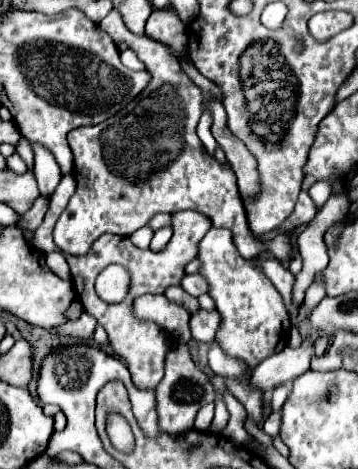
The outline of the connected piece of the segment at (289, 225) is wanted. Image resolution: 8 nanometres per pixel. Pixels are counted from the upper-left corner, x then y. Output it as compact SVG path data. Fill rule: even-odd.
M303 190L303 192L299 194L299 200L297 200L297 206L295 206L293 214L291 214L291 216L285 220L285 224L281 224L277 230L283 232L283 234L287 234L287 232L291 232L291 230L297 228L297 226L309 224L315 214L317 214L317 206L315 206L315 202L311 200L311 196Z

